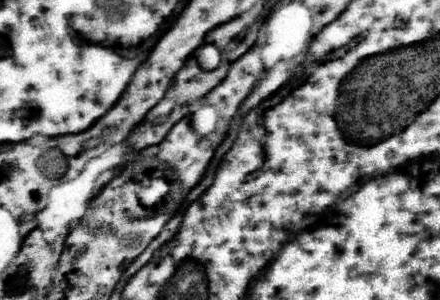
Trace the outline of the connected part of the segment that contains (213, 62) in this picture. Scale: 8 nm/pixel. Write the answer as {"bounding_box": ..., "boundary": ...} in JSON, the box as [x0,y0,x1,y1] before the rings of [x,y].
{"bounding_box":[197,44,221,70],"boundary":[[[205,44],[197,50],[197,64],[203,68],[203,70],[215,70],[219,66],[219,60],[221,60],[221,54],[215,46],[211,44]]]}

